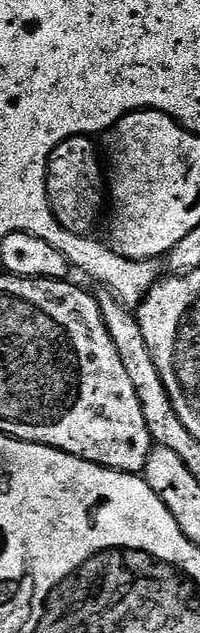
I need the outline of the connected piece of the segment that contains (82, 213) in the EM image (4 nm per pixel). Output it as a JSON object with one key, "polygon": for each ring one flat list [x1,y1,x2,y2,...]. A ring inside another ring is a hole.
{"polygon":[[86,135,70,137,54,149,48,159,48,200,50,209,62,225,75,235,87,236,100,219,100,210,106,207,106,175,102,170,102,155,96,152,91,138]]}

